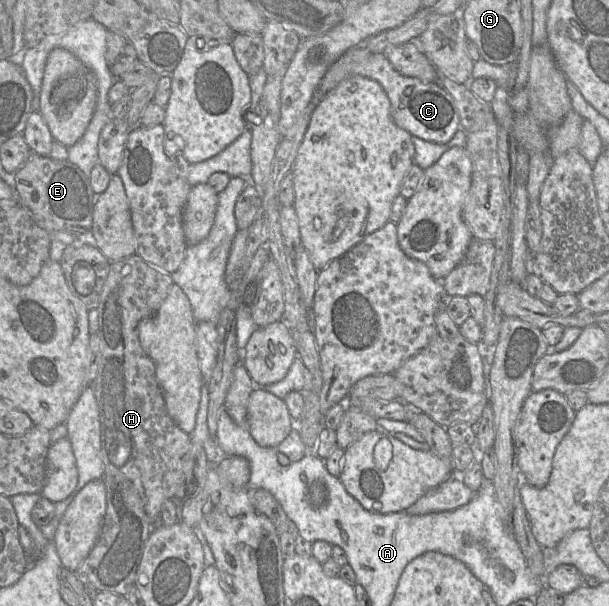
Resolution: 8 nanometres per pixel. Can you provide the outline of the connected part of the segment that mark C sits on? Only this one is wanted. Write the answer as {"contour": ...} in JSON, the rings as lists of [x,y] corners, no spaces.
{"contour":[[[352,49],[340,56],[321,79],[313,101],[319,102],[340,81],[361,75],[377,81],[386,92],[392,108],[394,122],[412,136],[425,141],[448,143],[460,129],[458,110],[452,96],[437,82],[423,82],[396,71],[383,53],[370,53],[362,62],[352,60]]]}

